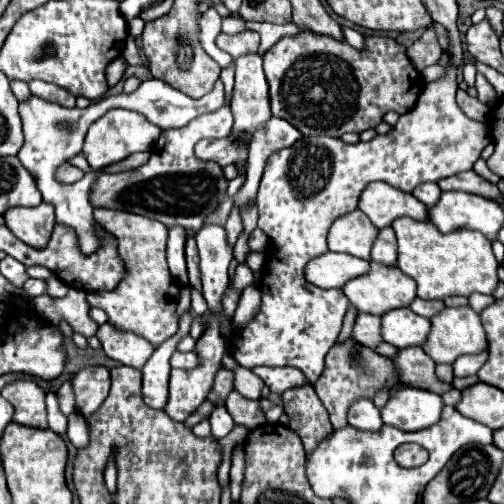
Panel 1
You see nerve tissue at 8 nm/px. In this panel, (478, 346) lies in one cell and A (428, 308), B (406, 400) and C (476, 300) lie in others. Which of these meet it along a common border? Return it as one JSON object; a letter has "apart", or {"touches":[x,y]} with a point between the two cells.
{"A":{"touches":[439,312]},"B":"apart","C":{"touches":[473,308]}}

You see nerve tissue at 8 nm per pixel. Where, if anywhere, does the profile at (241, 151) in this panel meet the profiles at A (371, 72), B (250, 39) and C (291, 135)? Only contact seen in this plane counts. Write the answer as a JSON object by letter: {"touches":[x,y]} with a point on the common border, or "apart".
{"A":{"touches":[267,85]},"B":{"touches":[245,54]},"C":{"touches":[254,136]}}

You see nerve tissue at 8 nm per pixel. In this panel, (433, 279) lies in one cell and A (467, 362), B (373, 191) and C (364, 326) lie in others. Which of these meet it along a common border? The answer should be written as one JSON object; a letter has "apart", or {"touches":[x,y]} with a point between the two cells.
{"A":"apart","B":{"touches":[409,217]},"C":"apart"}

